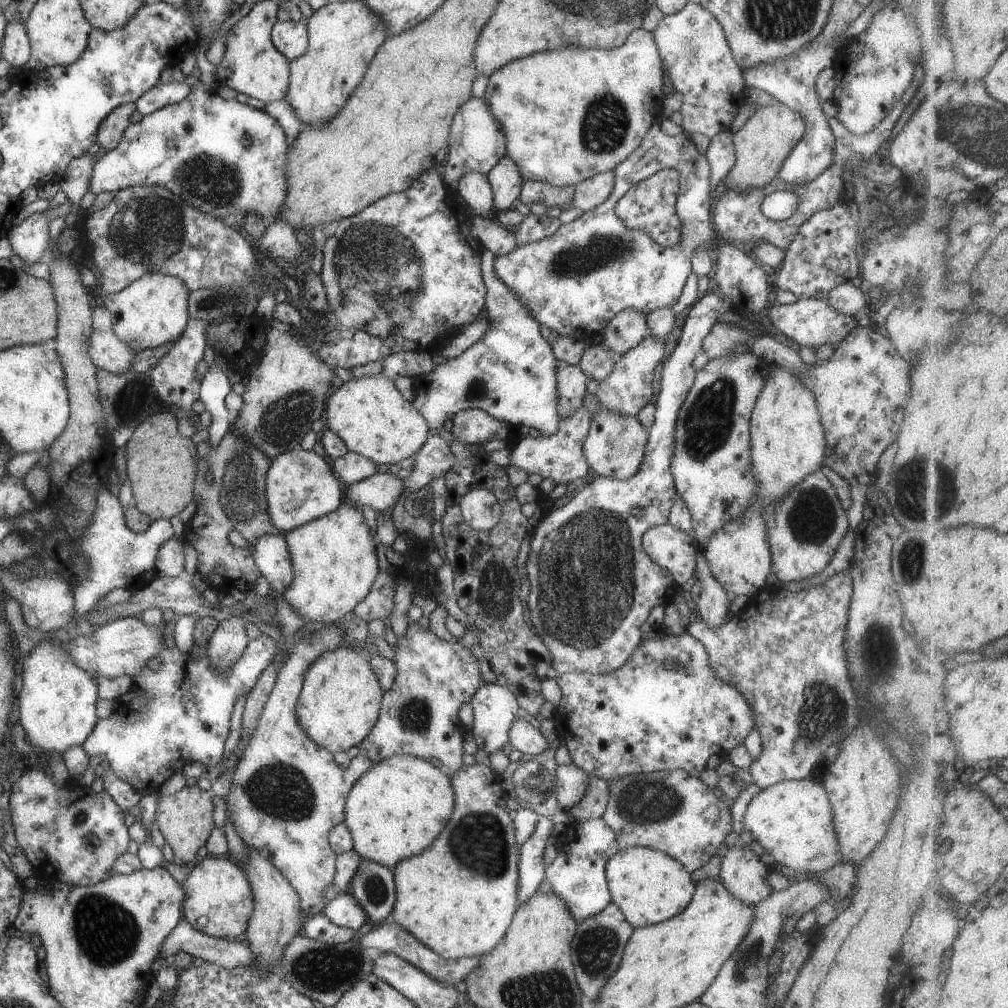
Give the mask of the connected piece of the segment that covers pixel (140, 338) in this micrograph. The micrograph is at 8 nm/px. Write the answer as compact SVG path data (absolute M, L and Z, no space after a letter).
M147 272L117 293L108 293L99 302L113 318L112 330L119 340L133 351L141 351L165 344L183 332L188 321L187 290L177 278L161 273Z

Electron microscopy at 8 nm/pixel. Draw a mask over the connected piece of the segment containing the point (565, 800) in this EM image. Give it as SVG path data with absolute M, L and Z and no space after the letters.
M570 764L557 765L555 776L551 789L555 792L559 808L567 813L583 798L585 786L589 782L588 774L583 769Z

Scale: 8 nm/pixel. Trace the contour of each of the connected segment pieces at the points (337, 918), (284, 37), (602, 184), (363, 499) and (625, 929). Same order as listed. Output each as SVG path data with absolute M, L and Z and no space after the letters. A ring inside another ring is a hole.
M335 892L335 896L325 903L321 913L335 926L345 927L353 931L367 921L362 906L349 892Z
M277 21L270 30L273 46L288 61L300 57L307 48L306 24L299 21Z
M606 170L587 177L574 186L572 203L568 208L577 208L588 211L601 204L614 187L614 172Z
M387 471L384 473L375 472L359 482L343 487L344 500L359 508L369 506L376 514L377 512L383 512L383 510L390 510L400 496L403 496L402 480Z
M611 902L596 915L577 923L575 934L570 944L571 962L575 980L583 992L583 999L595 1001L605 981L617 970L624 946L631 936L633 928L623 918L619 907ZM605 950L605 952L603 952Z

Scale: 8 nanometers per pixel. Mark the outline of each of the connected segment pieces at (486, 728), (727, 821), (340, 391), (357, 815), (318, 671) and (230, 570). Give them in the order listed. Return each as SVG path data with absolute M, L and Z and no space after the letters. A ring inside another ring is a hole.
M498 682L481 683L469 700L473 722L471 734L478 748L487 754L508 742L508 728L521 715L515 695Z
M683 769L657 773L634 773L612 779L607 783L609 798L601 818L613 831L620 849L645 847L661 851L682 864L691 874L703 866L713 854L720 852L723 838L732 831L730 809L699 777L691 776Z
M362 376L344 382L326 399L324 419L327 428L336 434L349 451L360 454L377 464L395 464L406 459L418 451L431 432L426 420L417 412L412 403L403 399L403 396L393 385L393 381L384 376Z
M391 755L372 763L371 768L358 776L344 801L345 826L352 838L352 849L367 861L393 869L400 860L409 858L429 846L449 820L454 803L450 777L427 760L409 755Z
M339 645L325 651L308 665L295 707L297 724L327 752L346 751L357 746L373 728L382 696L369 659L347 645Z
M231 428L223 435L216 447L211 447L207 440L195 445L199 458L196 464L196 475L192 484L192 493L197 500L194 515L185 523L183 539L195 549L196 572L214 590L228 593L233 588L237 590L251 590L253 582L260 574L258 566L252 557L251 544L255 543L263 535L283 535L272 524L266 508L265 477L270 461L261 451L258 451L251 443L247 443L242 437L236 437ZM205 473L212 476L207 480Z

